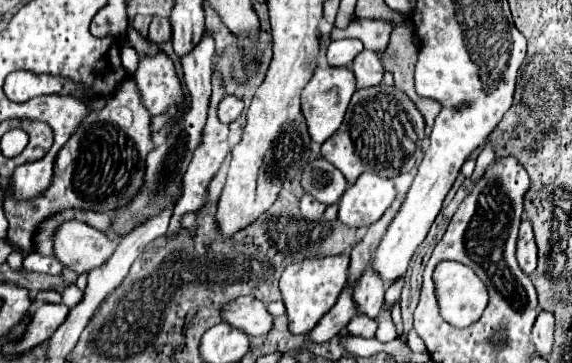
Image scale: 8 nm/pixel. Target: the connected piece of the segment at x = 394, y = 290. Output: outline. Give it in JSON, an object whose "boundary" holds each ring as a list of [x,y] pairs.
{"boundary":[[[397,278],[397,280],[387,288],[387,292],[385,292],[385,302],[389,302],[389,306],[393,306],[393,304],[399,300],[401,290],[403,290],[403,278]]]}

